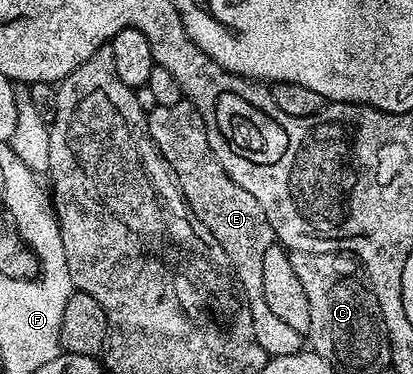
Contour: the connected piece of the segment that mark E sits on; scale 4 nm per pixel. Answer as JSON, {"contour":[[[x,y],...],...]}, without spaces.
{"contour":[[[188,100],[155,106],[149,111],[146,123],[156,148],[170,165],[170,172],[178,181],[190,211],[198,217],[200,224],[204,224],[204,228],[208,228],[208,232],[212,232],[212,236],[216,236],[216,244],[224,248],[234,270],[234,281],[250,310],[252,332],[256,332],[260,348],[264,348],[271,358],[292,356],[303,350],[303,335],[288,328],[288,324],[284,324],[284,320],[268,308],[268,300],[264,300],[264,252],[268,252],[268,248],[276,242],[272,224],[268,224],[268,216],[264,216],[264,208],[256,204],[256,196],[244,192],[244,188],[240,188],[240,184],[224,172],[220,160],[216,160],[206,139],[206,125],[198,109]]]}

